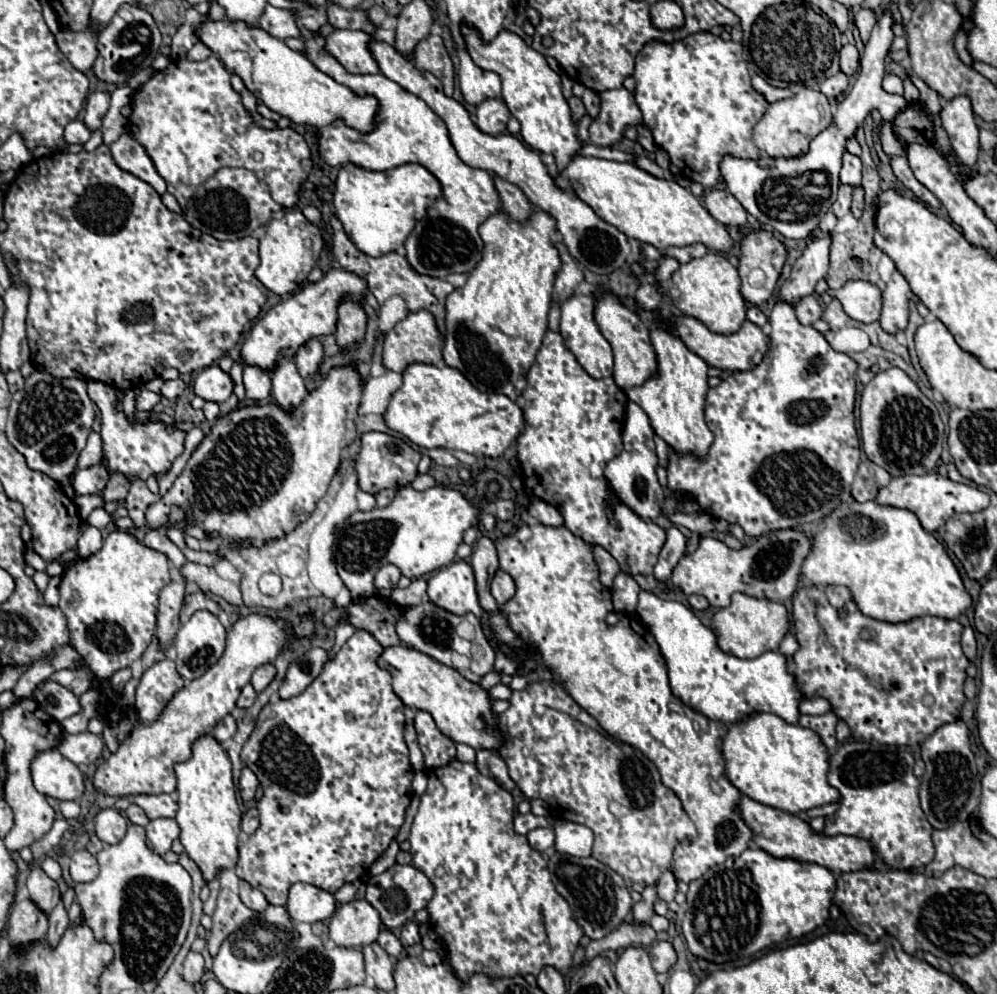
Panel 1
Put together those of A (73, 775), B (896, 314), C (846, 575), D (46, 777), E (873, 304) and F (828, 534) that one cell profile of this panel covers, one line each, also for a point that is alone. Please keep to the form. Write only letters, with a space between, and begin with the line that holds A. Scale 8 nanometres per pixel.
A D
B
C F
E

